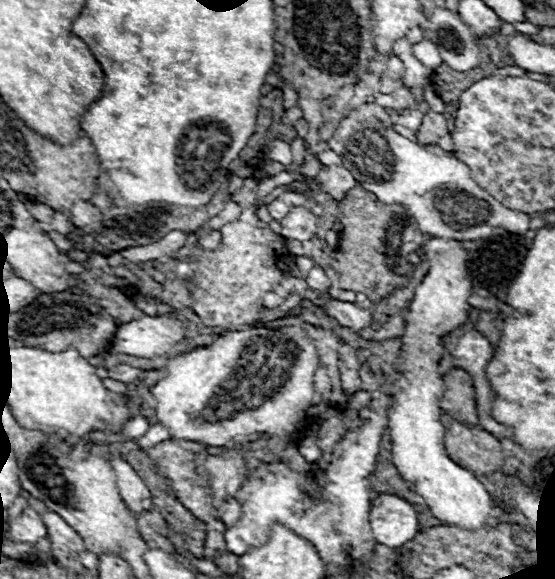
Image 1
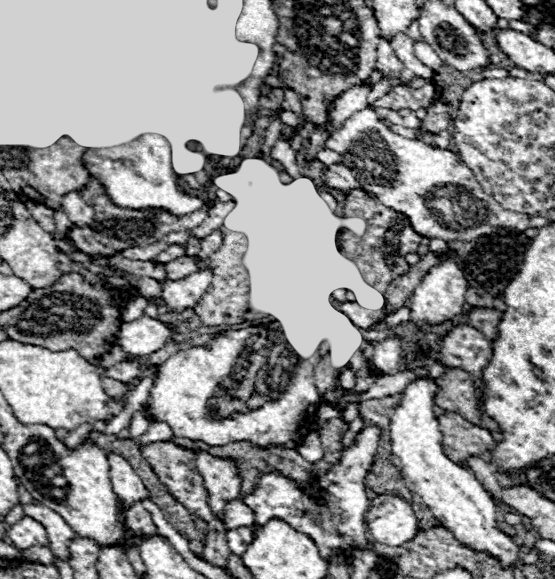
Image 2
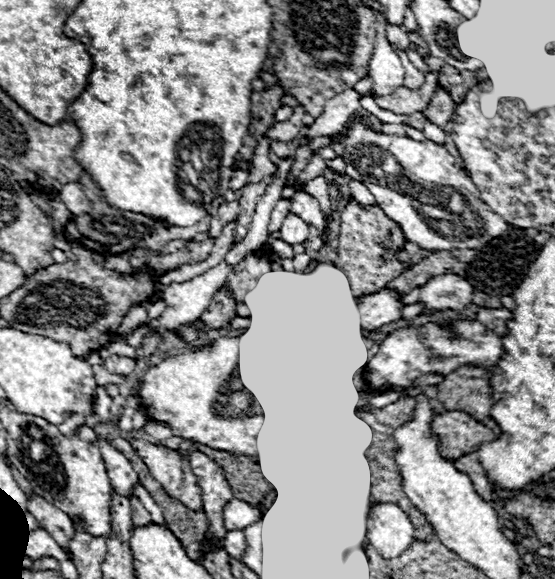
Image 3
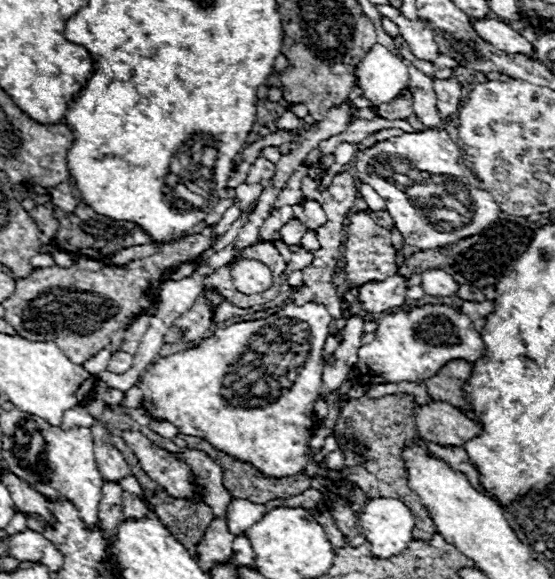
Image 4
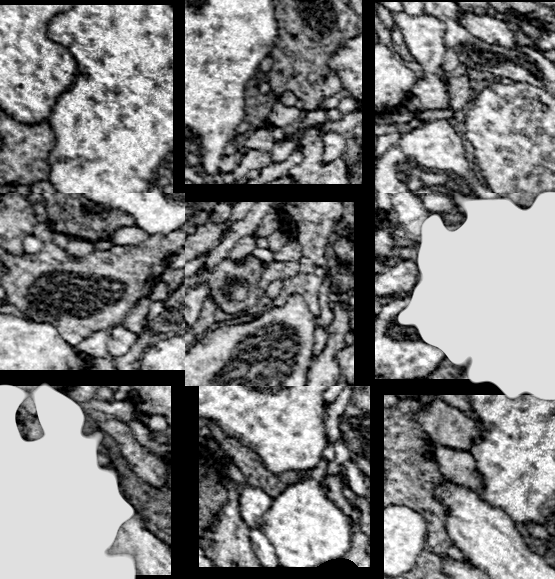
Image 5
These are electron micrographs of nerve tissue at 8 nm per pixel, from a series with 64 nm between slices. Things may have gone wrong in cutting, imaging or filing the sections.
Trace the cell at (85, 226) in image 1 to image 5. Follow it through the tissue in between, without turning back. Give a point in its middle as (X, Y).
(43, 192)

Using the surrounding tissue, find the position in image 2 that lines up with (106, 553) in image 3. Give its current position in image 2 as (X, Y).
(99, 551)

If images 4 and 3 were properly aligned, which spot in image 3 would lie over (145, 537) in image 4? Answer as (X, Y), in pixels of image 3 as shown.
(147, 536)

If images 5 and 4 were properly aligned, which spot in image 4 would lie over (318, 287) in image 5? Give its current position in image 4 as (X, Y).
(334, 279)

